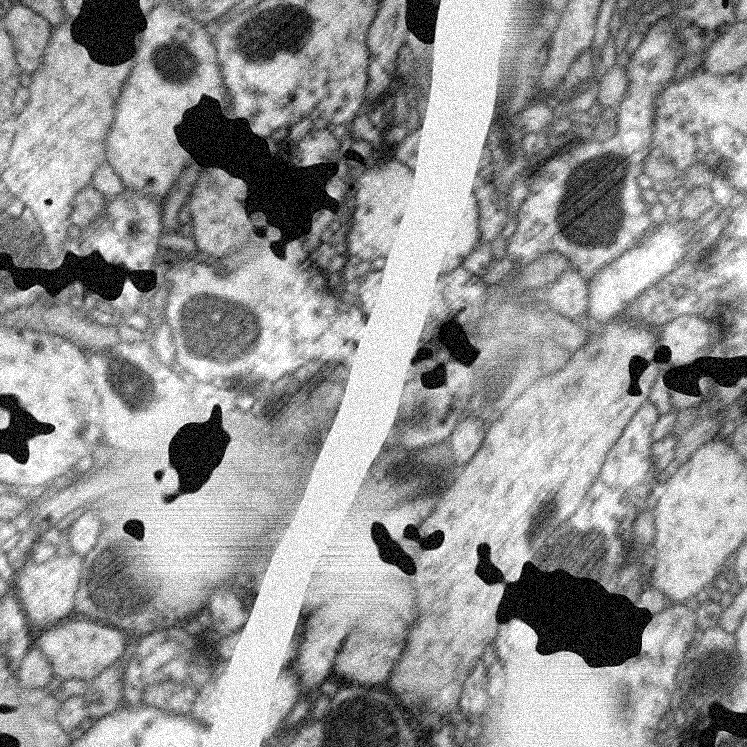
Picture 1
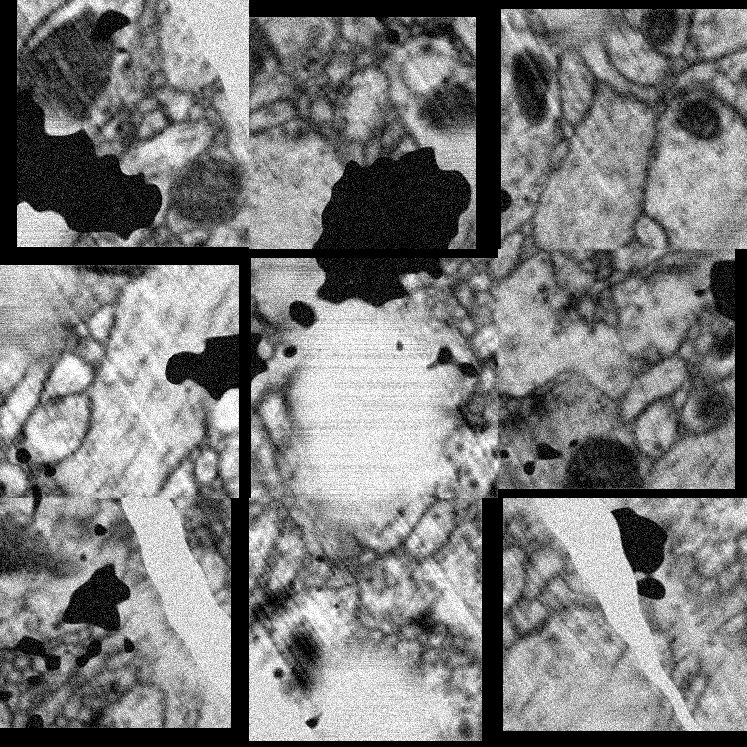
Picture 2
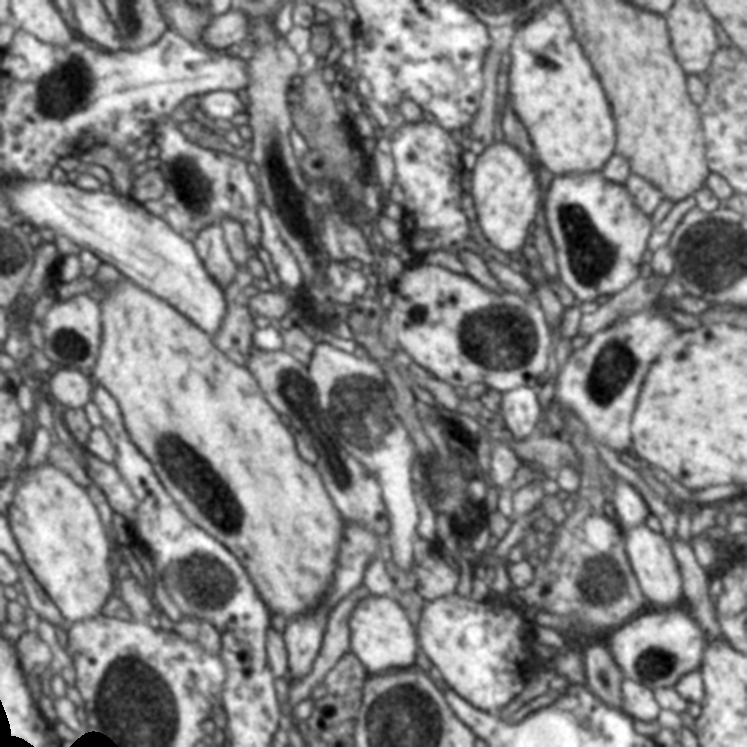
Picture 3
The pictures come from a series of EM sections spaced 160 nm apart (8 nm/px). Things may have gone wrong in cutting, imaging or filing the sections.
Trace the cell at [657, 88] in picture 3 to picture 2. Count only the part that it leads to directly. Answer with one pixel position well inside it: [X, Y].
[585, 216]

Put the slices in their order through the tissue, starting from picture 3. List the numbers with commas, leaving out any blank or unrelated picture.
3, 1, 2

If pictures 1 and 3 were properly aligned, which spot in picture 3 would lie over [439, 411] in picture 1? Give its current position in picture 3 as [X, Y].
[337, 402]

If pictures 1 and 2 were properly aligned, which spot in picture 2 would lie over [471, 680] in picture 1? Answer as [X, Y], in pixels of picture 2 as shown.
[178, 456]

